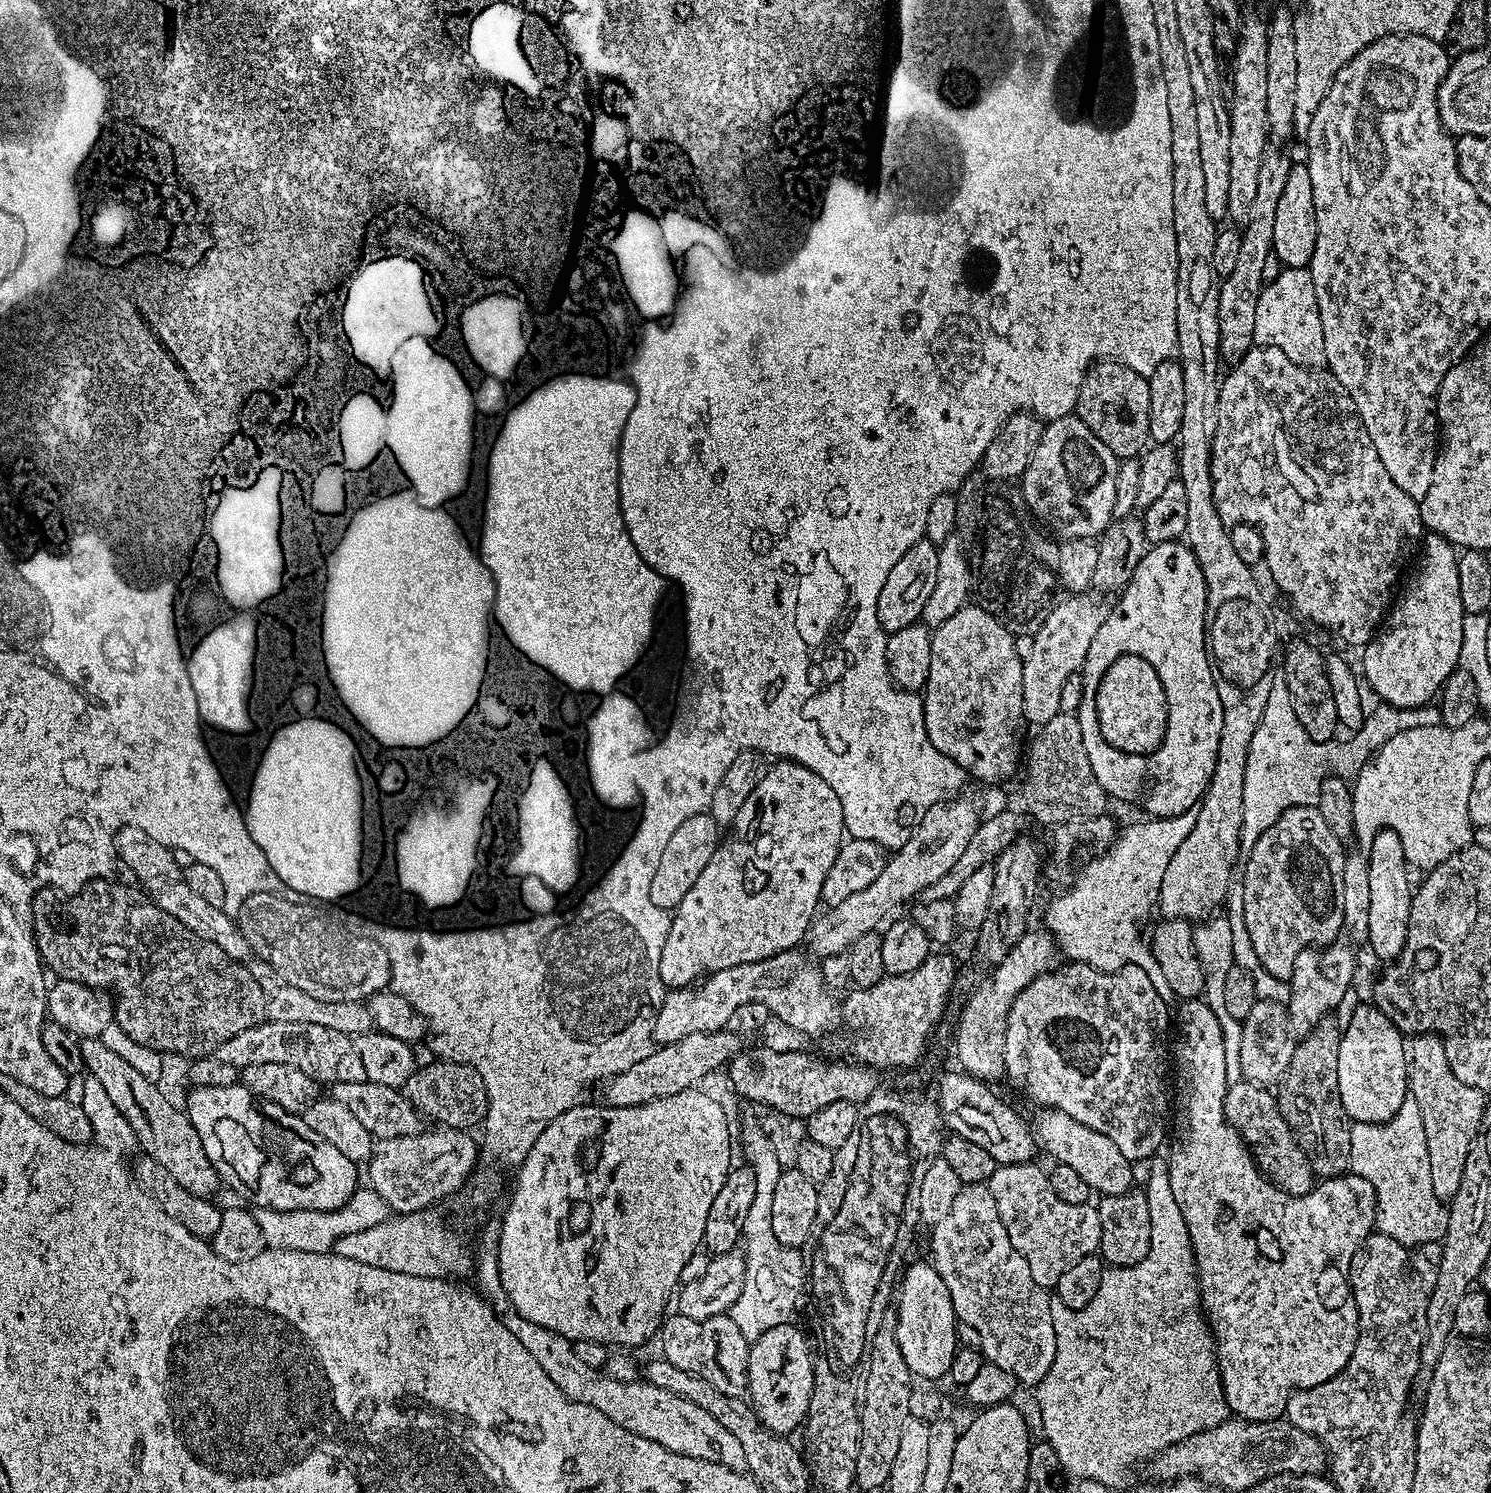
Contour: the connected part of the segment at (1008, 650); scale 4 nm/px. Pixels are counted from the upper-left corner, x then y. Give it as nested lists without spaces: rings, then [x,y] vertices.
[[[966,606],[962,610],[958,610],[958,614],[954,614],[954,618],[946,618],[946,622],[942,622],[942,626],[938,626],[932,632],[932,649],[930,650],[930,674],[928,680],[924,683],[922,689],[922,699],[924,701],[924,721],[926,722],[926,734],[930,738],[930,742],[934,746],[934,750],[938,750],[942,754],[946,754],[946,758],[950,758],[954,762],[958,762],[958,766],[969,777],[972,776],[976,780],[981,780],[984,784],[1000,784],[1003,780],[1008,780],[1016,772],[1016,767],[1022,764],[1022,744],[1020,748],[1020,727],[1025,727],[1026,721],[1024,711],[1022,710],[1022,670],[1024,669],[1024,661],[1022,652],[1016,649],[1017,641],[1011,632],[1002,626],[1002,622],[998,622],[998,618],[994,618],[986,609],[979,606]]]

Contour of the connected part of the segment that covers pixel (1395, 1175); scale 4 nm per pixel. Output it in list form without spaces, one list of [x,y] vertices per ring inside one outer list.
[[[1408,1094],[1405,1101],[1402,1102],[1401,1109],[1385,1124],[1359,1124],[1353,1123],[1350,1130],[1350,1172],[1351,1175],[1366,1178],[1370,1186],[1374,1186],[1376,1195],[1376,1228],[1390,1238],[1394,1238],[1399,1244],[1413,1246],[1412,1244],[1428,1244],[1431,1240],[1436,1242],[1443,1241],[1444,1232],[1448,1229],[1448,1208],[1442,1203],[1442,1200],[1435,1196],[1433,1183],[1430,1178],[1430,1159],[1427,1157],[1426,1133],[1422,1126],[1422,1114],[1420,1113],[1420,1101],[1412,1094]]]

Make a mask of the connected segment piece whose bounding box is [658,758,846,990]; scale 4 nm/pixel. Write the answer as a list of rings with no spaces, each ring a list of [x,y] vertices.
[[[783,758],[777,760],[777,764],[769,772],[767,769],[761,775],[750,798],[746,798],[746,802],[742,802],[742,810],[738,810],[734,822],[727,829],[720,845],[716,847],[714,858],[710,858],[710,862],[706,862],[706,870],[702,870],[702,874],[698,874],[698,882],[694,882],[694,886],[690,886],[690,890],[686,890],[686,898],[682,898],[680,905],[671,913],[666,934],[666,946],[662,946],[662,958],[658,962],[658,974],[665,989],[686,988],[690,984],[703,980],[705,976],[711,976],[718,970],[726,970],[730,966],[742,966],[746,962],[765,960],[780,952],[791,952],[799,945],[796,944],[799,940],[801,943],[807,937],[812,921],[822,904],[820,898],[822,882],[826,882],[826,873],[829,872],[830,865],[834,863],[834,858],[838,858],[838,850],[846,839],[842,802],[838,802],[838,794],[834,794],[834,790],[830,790],[830,785],[822,782],[822,778],[818,778],[818,774],[814,774],[806,766],[793,760]]]

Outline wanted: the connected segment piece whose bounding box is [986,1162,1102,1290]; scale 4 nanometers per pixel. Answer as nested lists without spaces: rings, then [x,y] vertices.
[[[1029,1162],[1026,1164],[1001,1164],[999,1167],[996,1169],[996,1173],[988,1179],[987,1182],[987,1188],[990,1190],[990,1194],[994,1194],[994,1206],[998,1206],[998,1218],[1002,1218],[1002,1226],[1006,1226],[1006,1234],[1010,1234],[1010,1242],[1014,1246],[1014,1250],[1018,1254],[1022,1254],[1022,1258],[1026,1258],[1026,1266],[1030,1266],[1030,1274],[1034,1278],[1034,1282],[1038,1286],[1042,1286],[1045,1288],[1045,1290],[1052,1290],[1055,1289],[1056,1283],[1058,1282],[1058,1278],[1062,1278],[1062,1274],[1066,1274],[1066,1270],[1070,1270],[1070,1266],[1074,1266],[1074,1262],[1080,1261],[1081,1258],[1086,1258],[1087,1256],[1093,1255],[1099,1249],[1100,1247],[1100,1235],[1102,1234],[1102,1222],[1098,1218],[1098,1207],[1095,1203],[1089,1202],[1086,1204],[1071,1204],[1070,1202],[1062,1202],[1062,1198],[1058,1198],[1058,1194],[1054,1194],[1054,1190],[1050,1190],[1050,1186],[1048,1185],[1048,1174],[1047,1171],[1042,1167],[1041,1169],[1039,1168],[1039,1163],[1036,1162]]]

